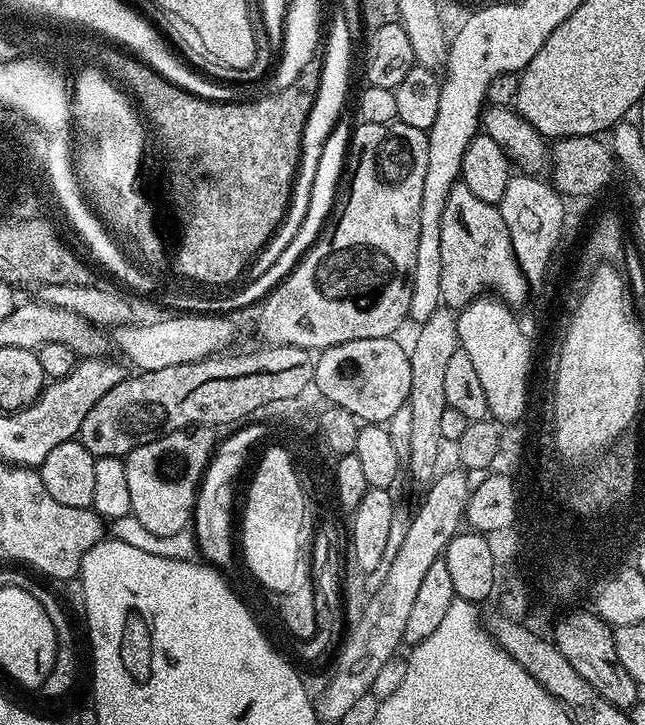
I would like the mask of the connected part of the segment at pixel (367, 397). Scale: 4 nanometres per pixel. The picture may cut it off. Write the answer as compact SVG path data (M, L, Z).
M383 336L382 338L358 338L354 342L342 342L338 346L334 346L333 348L325 348L323 351L319 353L315 357L316 362L316 378L314 381L315 391L320 391L322 395L328 399L327 403L329 405L345 408L347 412L350 414L354 414L356 419L361 422L367 422L370 424L378 424L383 425L387 422L390 417L395 414L397 410L400 409L404 404L408 403L408 395L410 394L410 358L408 357L409 349L407 347L403 348L402 345L399 344L399 339Z

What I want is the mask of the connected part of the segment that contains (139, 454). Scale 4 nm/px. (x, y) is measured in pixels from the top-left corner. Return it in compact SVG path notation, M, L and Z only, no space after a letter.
M193 426L179 432L167 432L157 440L138 446L133 452L123 457L125 464L127 488L130 490L131 515L152 536L176 536L184 527L189 527L193 519L193 508L196 502L197 488L212 459L213 451L218 444L218 437L208 426Z

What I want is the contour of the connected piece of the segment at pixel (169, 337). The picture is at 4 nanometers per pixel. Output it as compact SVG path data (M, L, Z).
M168 314L162 322L154 322L154 326L130 326L122 324L113 327L110 340L120 347L128 356L136 370L153 372L166 366L193 364L199 360L207 360L223 353L236 340L236 324L228 314Z

